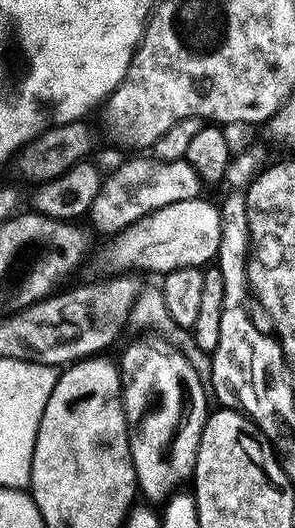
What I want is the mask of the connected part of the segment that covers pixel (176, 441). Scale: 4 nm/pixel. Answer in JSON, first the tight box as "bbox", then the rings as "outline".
{"bbox":[118,332,209,504],"outline":[[[147,332],[144,338],[135,338],[123,350],[123,362],[118,363],[119,377],[123,380],[123,411],[127,421],[127,435],[131,459],[135,469],[135,485],[148,503],[159,504],[176,493],[183,481],[195,472],[197,448],[201,444],[201,432],[207,423],[209,390],[204,379],[199,378],[193,365],[168,337]]]}

